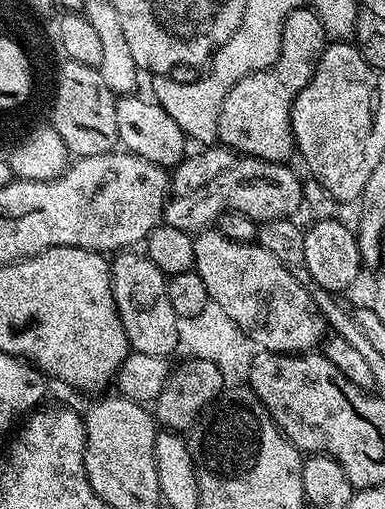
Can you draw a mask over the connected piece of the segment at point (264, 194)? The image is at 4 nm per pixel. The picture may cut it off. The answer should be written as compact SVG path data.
M242 157L234 162L232 169L220 173L216 181L204 185L204 189L191 195L173 196L164 208L164 222L176 229L197 233L217 224L225 211L242 211L259 224L285 219L303 206L302 186L303 180L298 179L285 162Z

